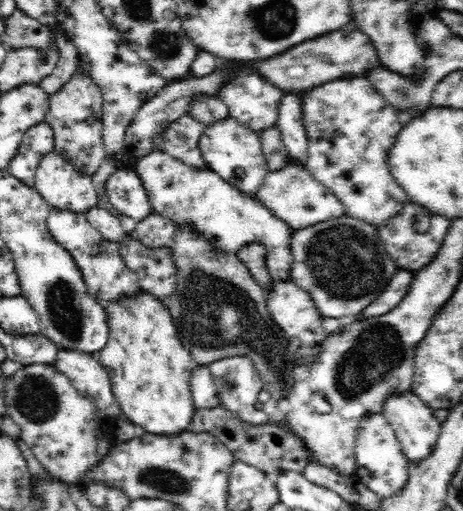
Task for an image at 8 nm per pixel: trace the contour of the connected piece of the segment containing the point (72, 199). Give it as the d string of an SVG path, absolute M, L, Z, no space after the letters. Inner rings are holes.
M55 149L42 157L35 173L35 190L44 201L54 210L68 210L72 212L87 212L94 206L101 205L91 176L80 173L74 166L60 155Z

